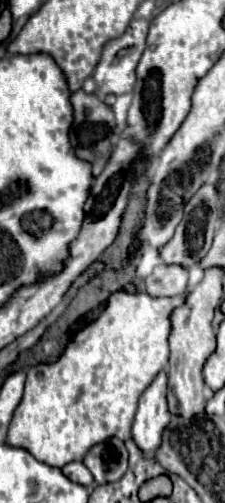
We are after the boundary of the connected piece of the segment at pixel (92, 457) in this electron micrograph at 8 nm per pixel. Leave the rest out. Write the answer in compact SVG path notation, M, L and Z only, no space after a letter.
M112 437L104 443L94 445L86 453L84 465L90 469L98 485L118 481L128 469L128 451L126 451L124 441Z

